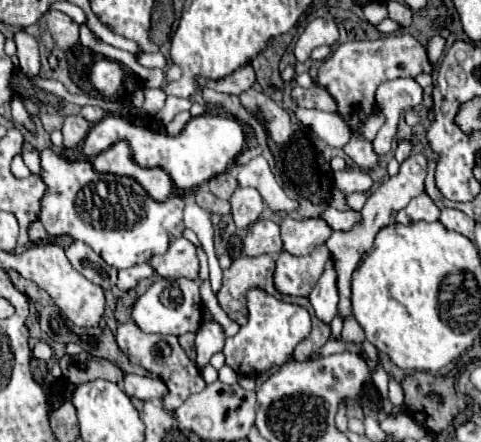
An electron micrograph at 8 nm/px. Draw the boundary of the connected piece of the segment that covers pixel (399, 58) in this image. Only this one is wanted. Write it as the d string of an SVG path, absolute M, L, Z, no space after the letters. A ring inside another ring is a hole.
M387 35L377 41L349 41L335 49L333 55L329 55L319 71L317 71L317 83L335 99L337 113L345 119L345 123L351 127L351 139L343 147L343 151L363 169L375 169L379 163L379 155L373 149L373 143L369 139L359 137L359 127L367 119L367 105L375 105L375 89L389 79L397 77L417 77L419 73L433 73L435 65L427 57L427 49L411 35ZM347 107L355 113L355 117L347 117Z

